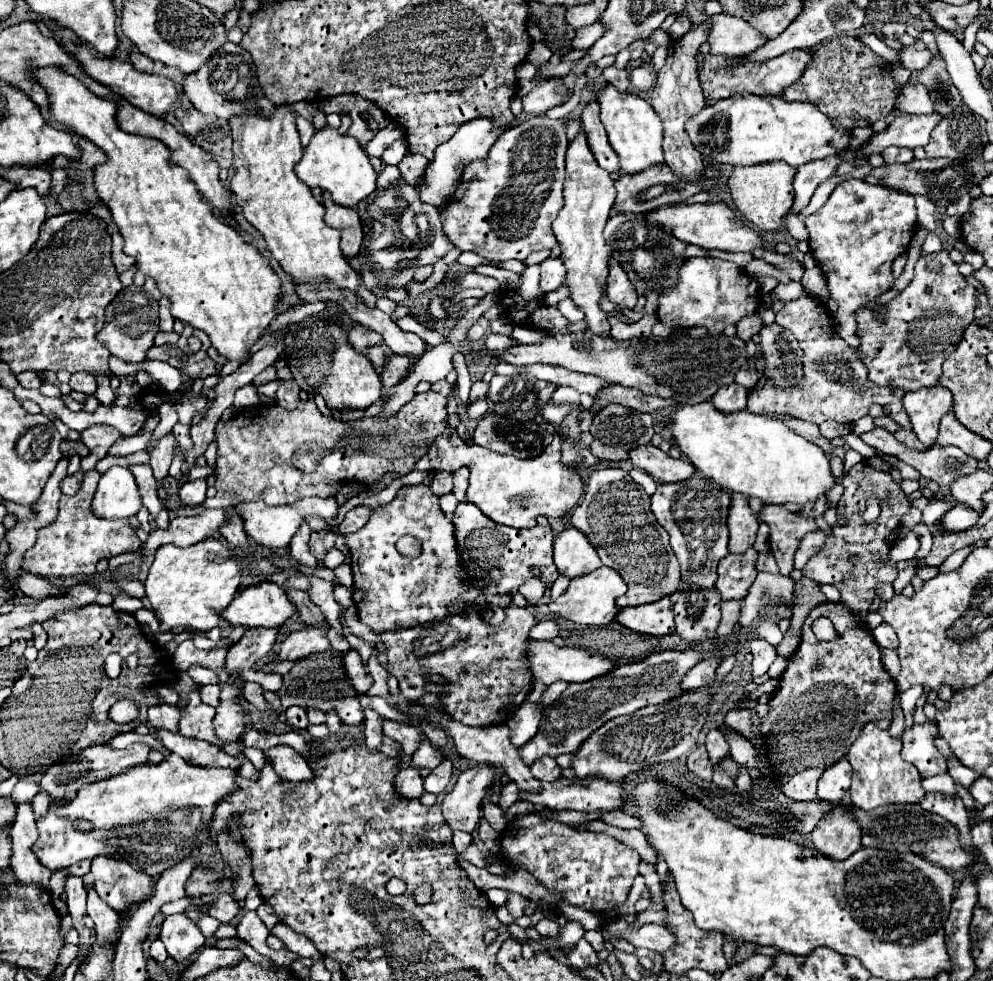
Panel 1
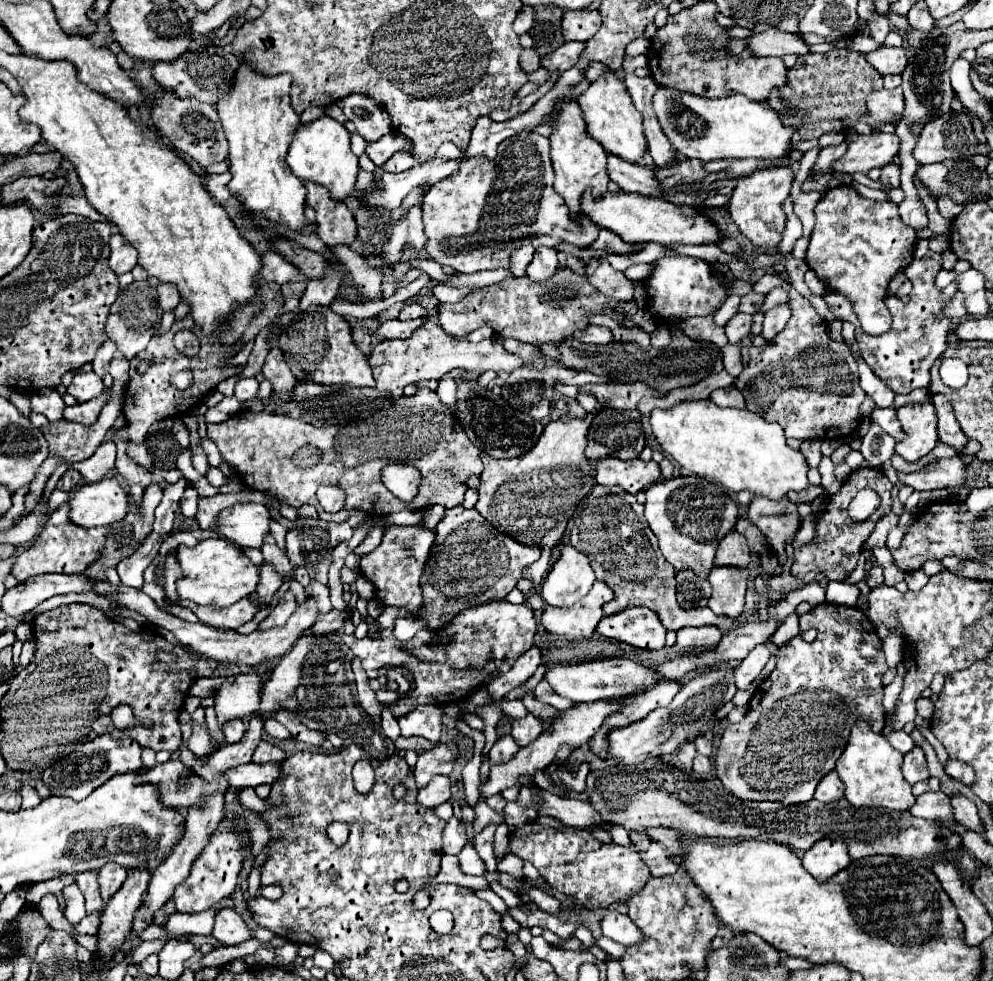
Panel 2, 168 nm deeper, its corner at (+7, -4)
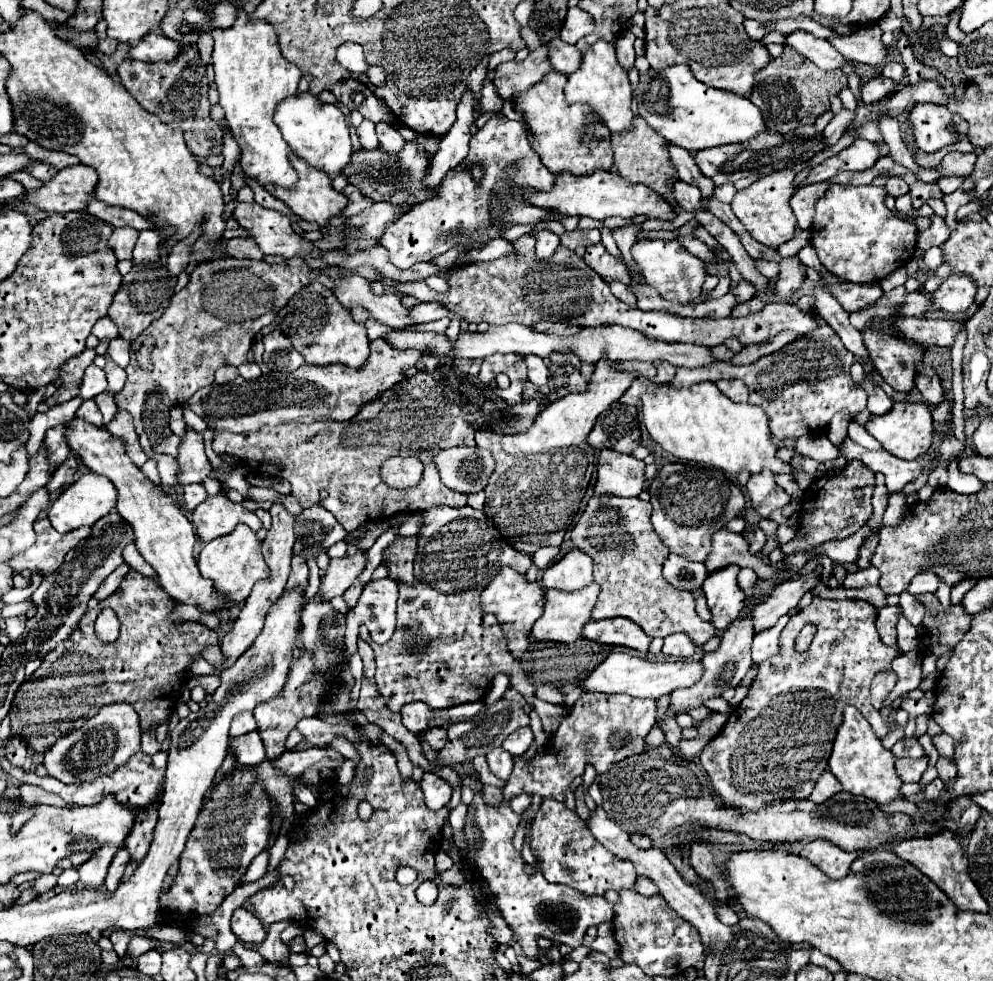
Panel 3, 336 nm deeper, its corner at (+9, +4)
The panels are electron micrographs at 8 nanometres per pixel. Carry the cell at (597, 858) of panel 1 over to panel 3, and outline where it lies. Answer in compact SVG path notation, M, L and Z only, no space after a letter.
M546 799L530 825L530 849L540 861L540 869L550 883L568 885L586 895L604 895L606 891L634 889L638 873L632 861L624 861L604 849L592 837L588 825L578 817L576 811L568 809L564 803Z

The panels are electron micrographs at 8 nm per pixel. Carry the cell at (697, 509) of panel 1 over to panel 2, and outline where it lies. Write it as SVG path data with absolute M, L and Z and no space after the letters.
M672 477L654 483L646 491L644 517L658 539L660 551L676 569L692 569L698 577L706 579L714 567L714 553L722 537L734 529L740 511L726 491L700 477Z

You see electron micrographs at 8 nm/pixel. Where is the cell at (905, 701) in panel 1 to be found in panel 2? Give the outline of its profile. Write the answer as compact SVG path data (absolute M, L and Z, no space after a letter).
M904 730L892 731L888 735L888 741L890 741L890 745L892 745L894 749L898 749L898 751L902 751L902 753L910 753L910 751L916 747L916 743L912 741L912 737Z

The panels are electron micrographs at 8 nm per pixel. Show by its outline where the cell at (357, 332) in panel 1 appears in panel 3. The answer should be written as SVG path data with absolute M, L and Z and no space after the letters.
M418 303L416 307L412 307L408 311L408 317L416 325L430 323L430 321L438 321L438 319L448 317L448 315L450 315L448 309L444 309L444 305L440 305L440 303Z

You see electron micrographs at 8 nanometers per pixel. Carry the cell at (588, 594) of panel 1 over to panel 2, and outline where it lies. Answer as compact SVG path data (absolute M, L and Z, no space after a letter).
M596 581L592 591L570 609L550 609L550 605L546 605L540 623L546 633L556 633L566 639L588 639L602 619L602 605L610 601L610 597L610 587Z

